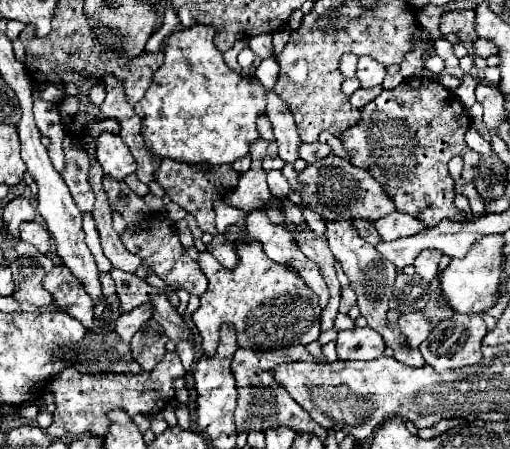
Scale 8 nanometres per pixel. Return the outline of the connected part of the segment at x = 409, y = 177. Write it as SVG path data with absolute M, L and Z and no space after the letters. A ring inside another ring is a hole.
M409 77L399 87L391 91L383 91L377 99L367 103L361 109L361 121L343 133L341 141L351 155L351 163L369 171L387 195L393 199L399 211L411 213L419 217L426 227L434 227L441 220L448 219L454 222L465 220L465 214L453 205L455 199L455 181L447 169L451 157L463 157L463 171L461 177L475 179L479 167L479 153L471 151L465 145L465 131L469 129L469 115L465 107L457 101L455 93L445 89L441 83L427 79L427 77Z

